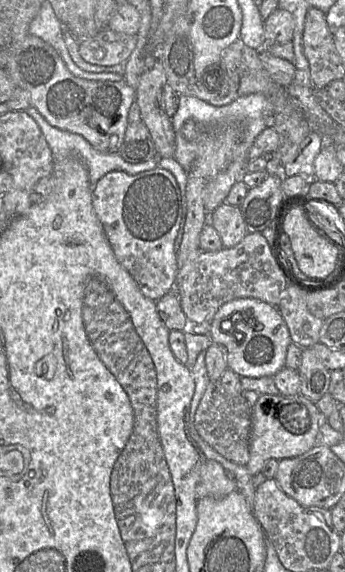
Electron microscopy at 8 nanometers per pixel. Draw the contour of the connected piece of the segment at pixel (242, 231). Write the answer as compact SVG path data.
M226 202L209 215L208 222L218 232L224 248L234 247L247 234L240 208Z

